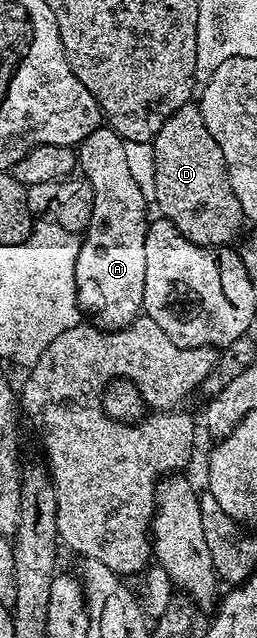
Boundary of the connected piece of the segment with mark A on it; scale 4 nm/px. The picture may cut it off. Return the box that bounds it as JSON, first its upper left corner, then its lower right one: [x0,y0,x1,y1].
[74,124,150,330]

